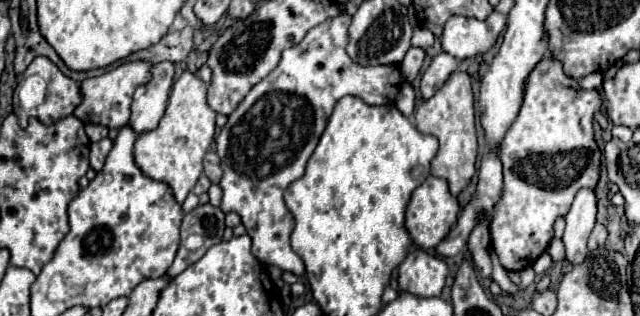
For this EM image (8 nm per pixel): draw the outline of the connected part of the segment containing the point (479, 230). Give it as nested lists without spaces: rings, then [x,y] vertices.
[[[483,215],[479,217],[475,229],[471,231],[469,235],[469,241],[467,241],[467,249],[471,249],[471,255],[473,255],[473,263],[475,263],[475,269],[481,277],[489,277],[491,279],[491,271],[493,271],[493,265],[491,265],[491,259],[489,259],[489,249],[491,245],[491,235],[489,235],[489,219]]]

